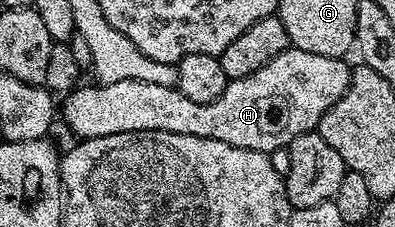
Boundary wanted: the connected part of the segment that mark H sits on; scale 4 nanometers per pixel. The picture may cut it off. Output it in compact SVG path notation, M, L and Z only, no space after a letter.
M289 46L284 53L280 53L280 57L272 57L272 61L268 61L268 65L264 65L264 69L256 69L256 73L248 73L248 77L240 77L227 82L224 93L220 93L220 97L216 97L216 101L211 103L201 103L200 101L188 101L188 97L184 97L178 91L177 86L164 87L162 85L152 85L144 81L116 81L115 83L98 83L94 87L79 86L77 89L69 92L65 96L66 104L61 104L60 115L66 118L66 123L70 126L70 131L79 140L95 139L96 137L108 137L112 133L132 133L133 131L167 131L168 133L184 133L192 137L204 137L205 139L215 139L216 141L224 141L228 145L236 145L240 149L252 149L253 151L264 151L267 153L281 152L283 149L289 148L290 142L296 137L300 137L304 133L315 130L320 121L320 117L324 117L324 113L328 113L328 109L332 109L332 105L336 105L336 101L340 101L340 97L344 97L344 93L350 84L351 64L346 64L345 58L333 59L332 57L320 57L320 53L308 53L299 47Z

